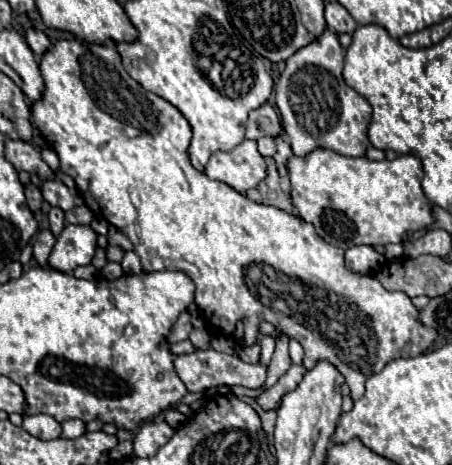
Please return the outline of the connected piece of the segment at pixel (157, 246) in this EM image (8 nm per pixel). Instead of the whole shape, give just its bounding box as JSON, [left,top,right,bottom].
[32,40,436,390]

